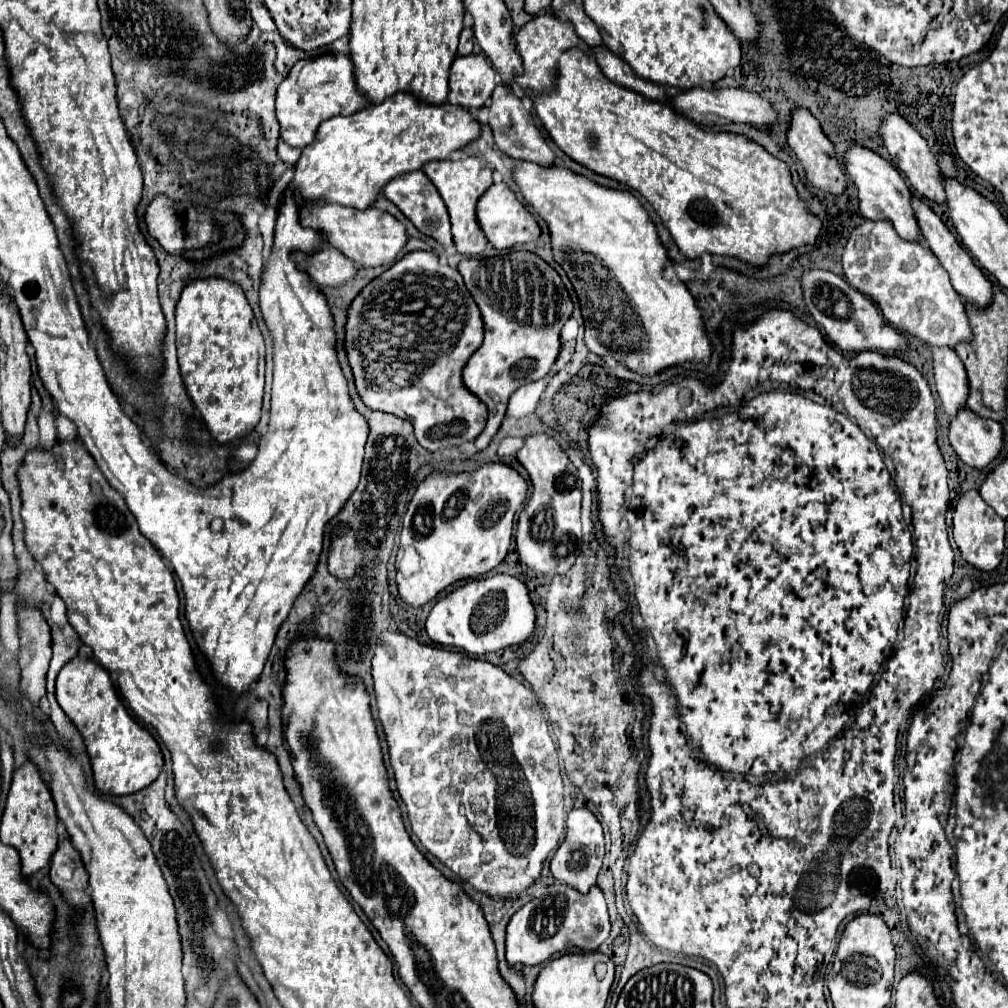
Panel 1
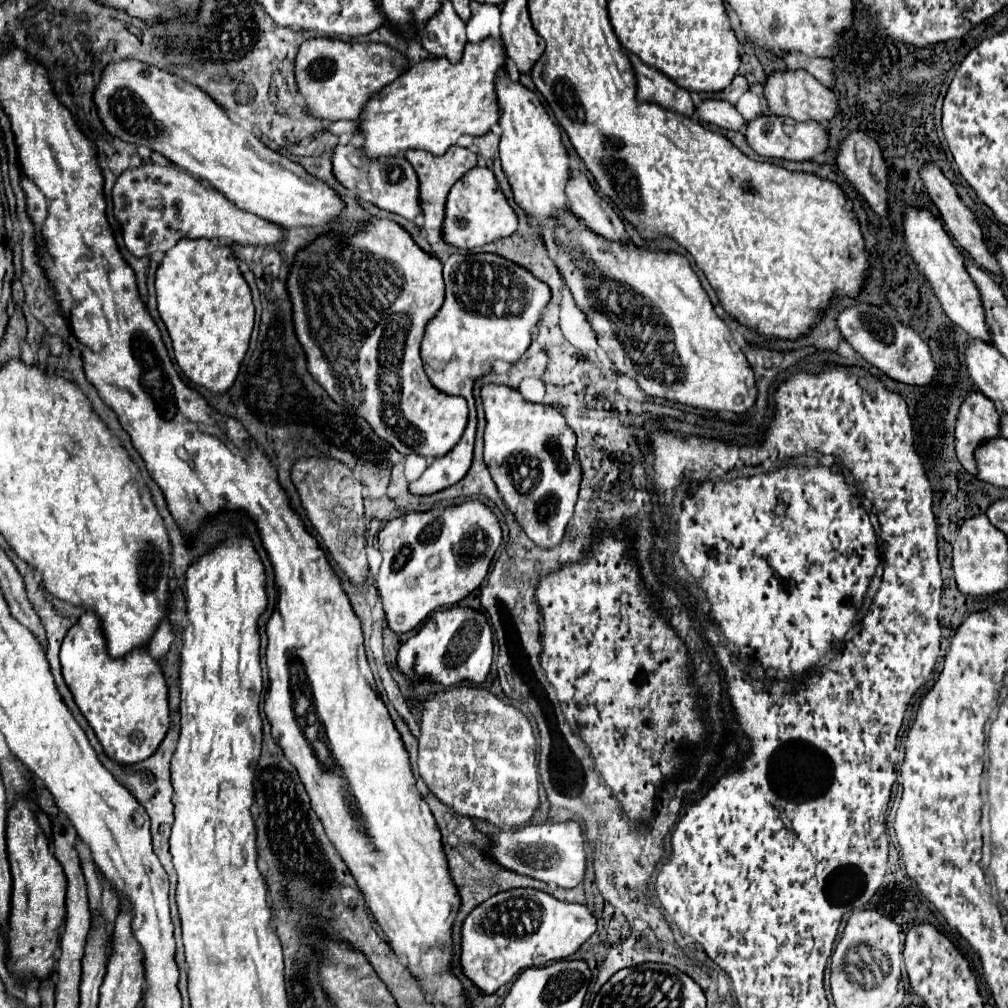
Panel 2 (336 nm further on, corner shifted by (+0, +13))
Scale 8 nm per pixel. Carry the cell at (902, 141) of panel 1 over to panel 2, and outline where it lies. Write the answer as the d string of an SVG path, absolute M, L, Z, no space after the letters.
M927 164L927 166L923 166L923 170L921 170L921 178L923 178L925 188L927 188L927 192L929 192L931 200L933 200L933 204L937 206L937 210L939 210L939 214L941 214L941 220L943 220L945 228L949 230L949 234L959 242L959 246L961 246L961 248L973 258L973 262L975 262L979 268L983 268L983 270L987 270L987 272L991 272L991 274L1001 276L1001 270L999 270L999 264L997 264L995 256L993 256L993 254L987 250L987 246L983 244L981 226L975 222L973 212L971 212L971 210L961 202L961 198L957 196L953 184L943 176L943 172L941 172L935 164Z

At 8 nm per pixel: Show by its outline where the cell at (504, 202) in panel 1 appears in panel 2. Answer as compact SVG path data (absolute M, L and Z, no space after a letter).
M475 166L467 174L453 184L447 204L445 204L445 218L443 218L443 240L445 244L461 250L469 250L475 246L485 246L493 240L507 238L517 230L517 216L509 202L505 200L495 176L485 166Z

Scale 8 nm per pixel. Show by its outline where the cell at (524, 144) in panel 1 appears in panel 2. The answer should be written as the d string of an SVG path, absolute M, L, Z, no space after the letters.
M571 172L567 196L573 214L577 214L587 224L587 228L591 228L591 232L611 242L631 242L613 206L591 188L589 180L583 174Z

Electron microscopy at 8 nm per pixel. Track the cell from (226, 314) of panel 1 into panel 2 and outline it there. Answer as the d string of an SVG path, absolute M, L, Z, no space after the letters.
M185 236L161 260L155 290L159 316L167 326L175 360L183 374L213 394L227 392L249 348L255 322L251 290L237 268L231 248L219 240L191 240Z

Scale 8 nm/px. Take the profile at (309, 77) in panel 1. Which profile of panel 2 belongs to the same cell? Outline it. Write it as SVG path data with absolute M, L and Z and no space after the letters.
M311 38L299 48L295 78L299 94L309 114L319 120L357 120L367 100L383 86L397 80L409 68L409 60L399 50L379 42L343 42L335 38Z

